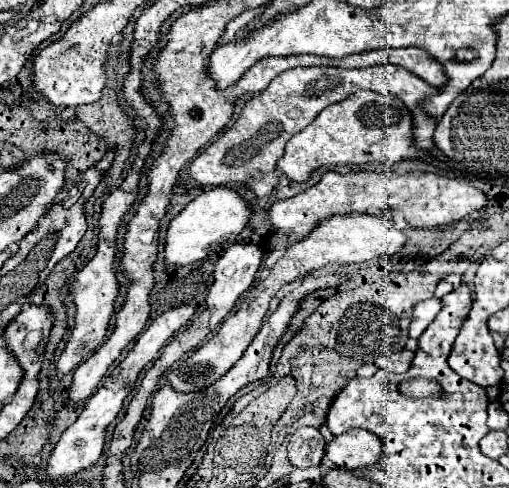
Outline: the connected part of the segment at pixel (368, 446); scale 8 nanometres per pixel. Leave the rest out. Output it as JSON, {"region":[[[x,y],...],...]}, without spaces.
{"region":[[[355,428],[351,432],[345,432],[343,436],[333,438],[327,446],[325,456],[335,466],[359,470],[377,464],[383,456],[383,446],[375,434]]]}

